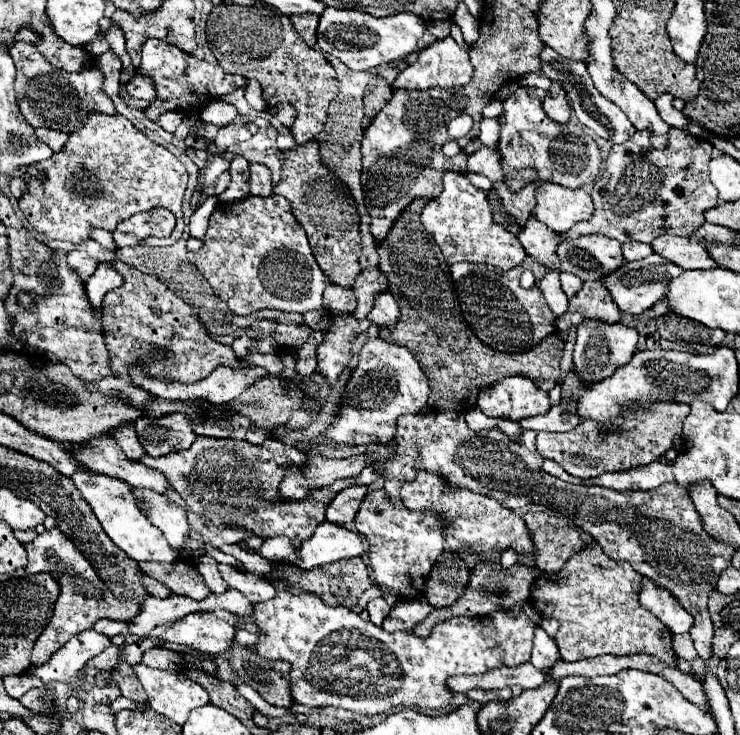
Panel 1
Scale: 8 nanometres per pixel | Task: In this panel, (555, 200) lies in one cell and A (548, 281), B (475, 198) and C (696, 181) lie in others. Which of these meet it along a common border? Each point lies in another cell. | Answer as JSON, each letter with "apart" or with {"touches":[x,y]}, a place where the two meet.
{"A":"apart","B":"apart","C":{"touches":[582,220]}}

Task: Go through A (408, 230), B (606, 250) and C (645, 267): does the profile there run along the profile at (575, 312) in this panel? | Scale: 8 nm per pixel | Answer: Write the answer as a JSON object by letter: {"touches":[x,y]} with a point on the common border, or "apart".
{"A":{"touches":[560,334]},"B":{"touches":[592,280]},"C":{"touches":[612,296]}}

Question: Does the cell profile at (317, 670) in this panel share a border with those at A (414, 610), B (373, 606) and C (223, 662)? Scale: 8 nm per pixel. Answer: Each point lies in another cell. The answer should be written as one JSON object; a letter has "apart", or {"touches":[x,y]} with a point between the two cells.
{"A":{"touches":[395,630]},"B":{"touches":[374,624]},"C":{"touches":[277,660]}}

